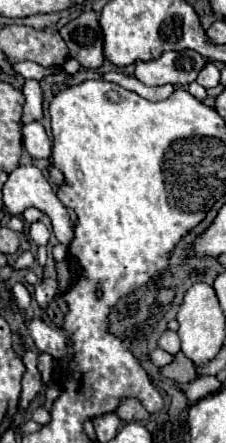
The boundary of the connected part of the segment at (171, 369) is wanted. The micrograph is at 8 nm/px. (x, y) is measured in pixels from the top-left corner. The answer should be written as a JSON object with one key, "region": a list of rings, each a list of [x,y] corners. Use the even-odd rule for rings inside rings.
{"region":[[[179,352],[179,354],[175,354],[175,360],[173,360],[169,366],[163,366],[163,368],[161,368],[161,376],[187,384],[187,382],[191,382],[191,380],[195,378],[193,362]]]}

